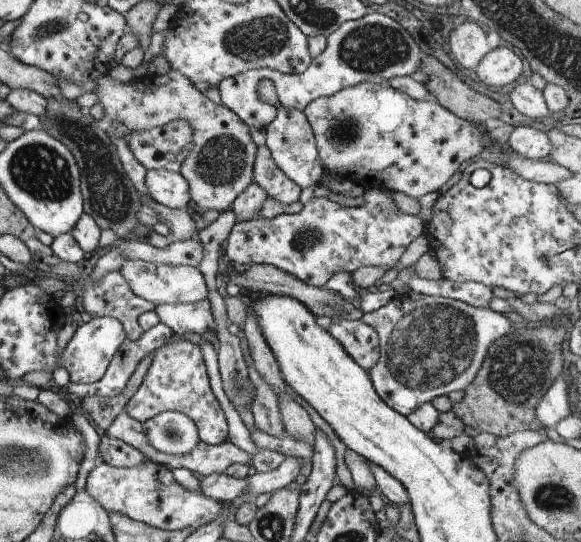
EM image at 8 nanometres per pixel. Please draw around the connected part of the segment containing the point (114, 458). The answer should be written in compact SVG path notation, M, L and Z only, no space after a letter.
M103 435L98 448L98 461L115 467L130 468L144 464L147 460L143 452L123 440Z

